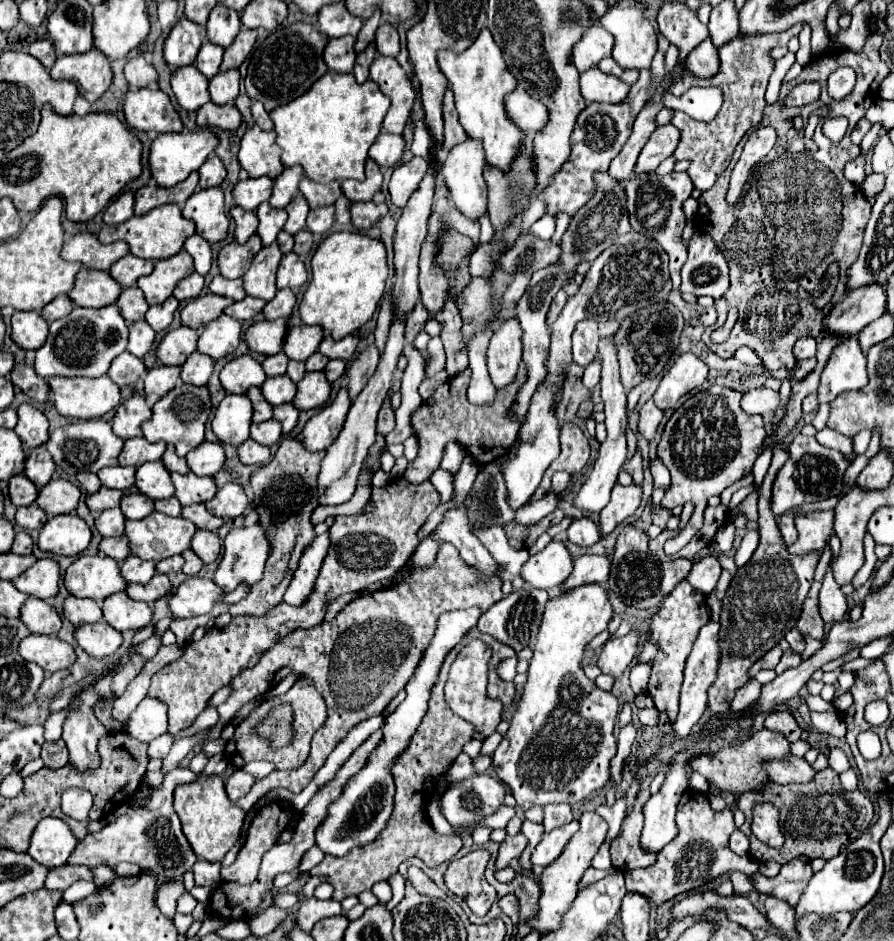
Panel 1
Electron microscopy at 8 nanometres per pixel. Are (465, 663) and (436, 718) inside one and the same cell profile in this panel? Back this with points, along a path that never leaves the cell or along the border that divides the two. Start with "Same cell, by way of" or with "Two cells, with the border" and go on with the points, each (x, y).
Two cells, with the border (467, 645), (460, 650), (458, 657), (450, 668), (444, 688), (444, 695), (449, 708), (460, 716), (461, 719), (474, 725), (473, 738)

